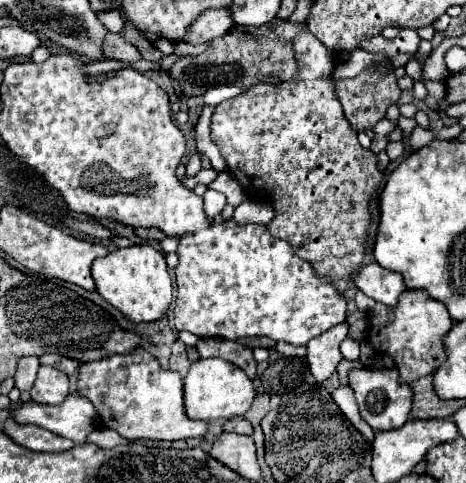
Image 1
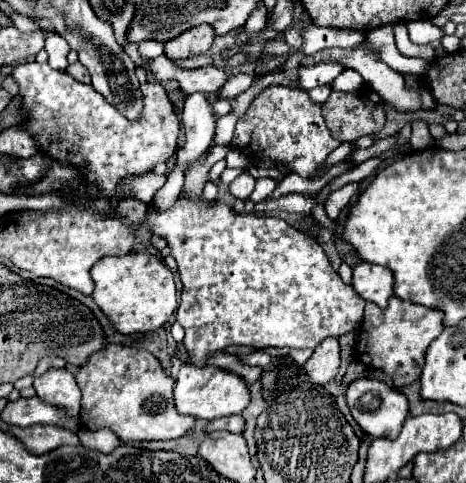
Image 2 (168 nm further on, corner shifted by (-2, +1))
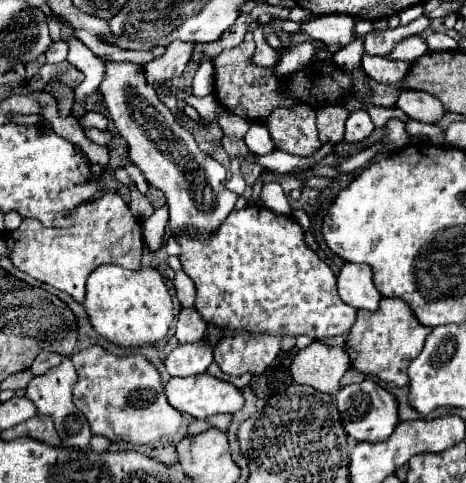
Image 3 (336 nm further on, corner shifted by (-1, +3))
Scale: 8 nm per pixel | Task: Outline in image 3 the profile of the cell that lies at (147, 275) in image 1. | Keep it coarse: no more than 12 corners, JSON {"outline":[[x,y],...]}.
{"outline":[[97,266],[83,302],[119,346],[165,338],[171,290],[157,268]]}

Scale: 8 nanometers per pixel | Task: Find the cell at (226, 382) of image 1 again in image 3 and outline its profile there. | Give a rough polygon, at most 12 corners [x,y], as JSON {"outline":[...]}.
{"outline":[[205,374],[171,378],[169,404],[193,418],[235,414],[243,394]]}

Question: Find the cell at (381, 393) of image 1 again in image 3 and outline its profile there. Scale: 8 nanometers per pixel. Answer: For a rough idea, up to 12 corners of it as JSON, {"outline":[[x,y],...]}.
{"outline":[[377,382],[343,386],[337,410],[355,442],[387,440],[397,398]]}

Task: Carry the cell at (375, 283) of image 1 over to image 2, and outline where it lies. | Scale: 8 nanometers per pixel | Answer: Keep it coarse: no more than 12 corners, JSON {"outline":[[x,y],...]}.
{"outline":[[358,262],[352,288],[366,302],[388,306],[392,272]]}

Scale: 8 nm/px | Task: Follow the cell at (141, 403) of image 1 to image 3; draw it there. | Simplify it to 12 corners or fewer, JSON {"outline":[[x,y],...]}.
{"outline":[[73,354],[93,434],[149,444],[181,428],[145,356]]}

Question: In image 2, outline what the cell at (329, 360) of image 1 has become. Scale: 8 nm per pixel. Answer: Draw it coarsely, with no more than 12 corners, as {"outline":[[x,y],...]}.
{"outline":[[326,338],[314,348],[304,370],[324,386],[340,368],[340,346]]}

